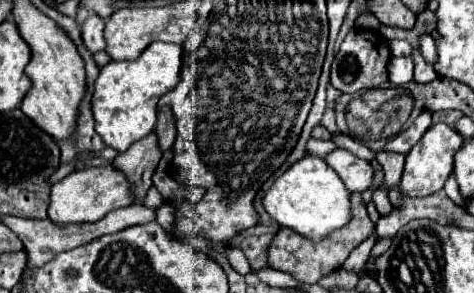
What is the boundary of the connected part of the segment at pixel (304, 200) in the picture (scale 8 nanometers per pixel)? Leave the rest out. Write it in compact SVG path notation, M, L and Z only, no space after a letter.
M314 155L302 157L286 169L266 191L262 205L282 227L290 227L310 239L326 237L332 229L342 227L350 219L350 191L344 187L338 173L334 173L324 159Z

